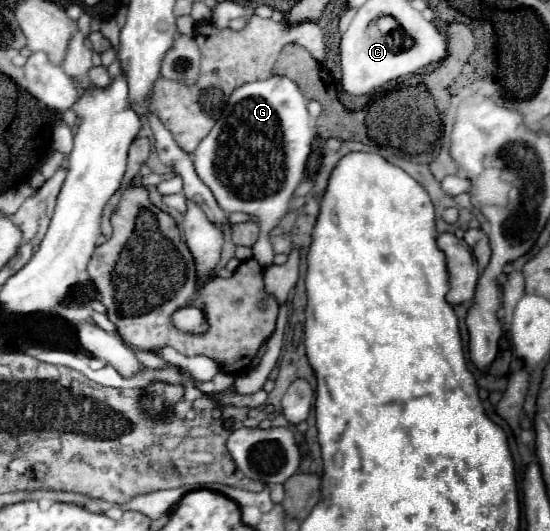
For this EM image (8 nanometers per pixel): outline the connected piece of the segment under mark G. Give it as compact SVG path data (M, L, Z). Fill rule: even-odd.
M288 78L248 82L232 92L222 116L194 152L196 174L212 190L220 208L226 214L246 212L258 218L260 240L252 250L262 268L272 266L270 230L286 216L312 152L316 130L306 104L300 88Z

